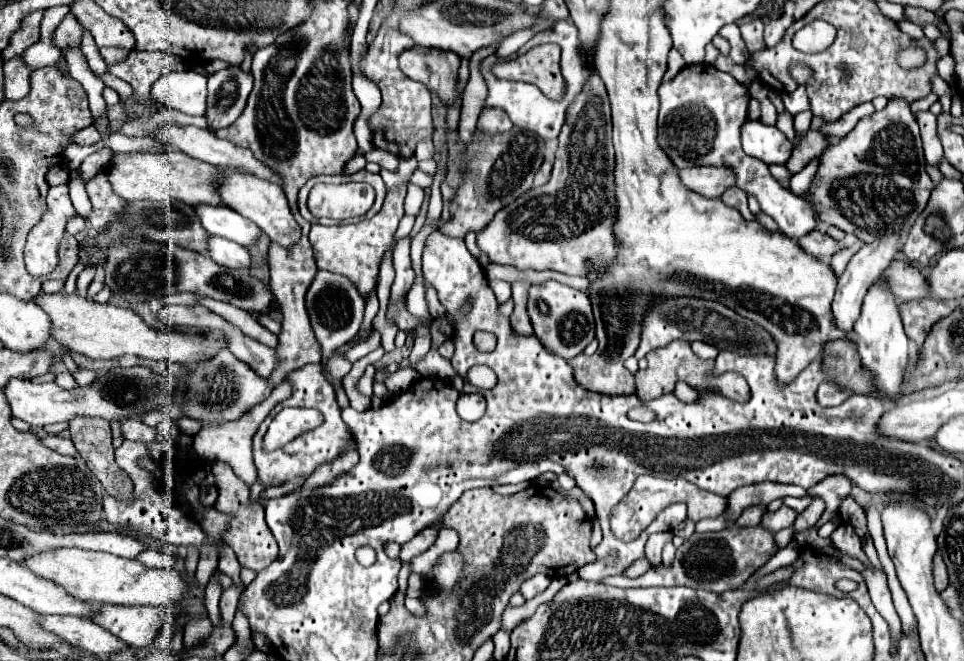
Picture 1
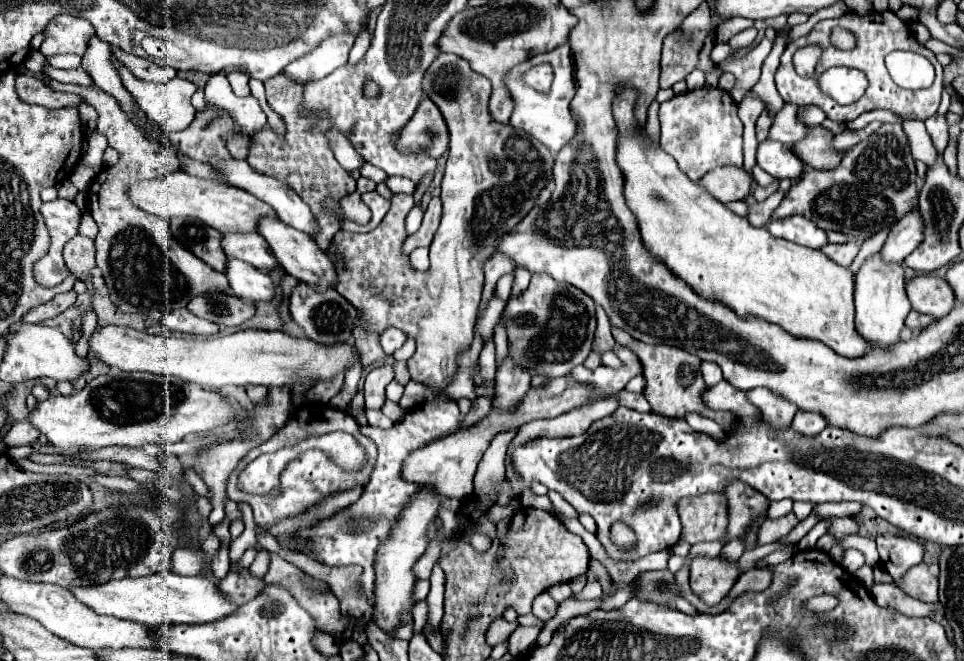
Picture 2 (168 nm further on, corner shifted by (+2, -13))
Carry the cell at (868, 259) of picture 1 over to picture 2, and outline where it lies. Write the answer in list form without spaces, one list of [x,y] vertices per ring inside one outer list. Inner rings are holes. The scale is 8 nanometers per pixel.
[[[915,208],[907,212],[893,228],[881,250],[887,262],[901,262],[923,242],[923,216]]]

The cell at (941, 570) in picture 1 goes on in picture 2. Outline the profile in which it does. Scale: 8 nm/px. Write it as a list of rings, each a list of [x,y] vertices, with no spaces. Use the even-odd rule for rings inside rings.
[[[923,562],[909,568],[897,586],[921,602],[937,602],[937,578],[931,576],[927,564]]]

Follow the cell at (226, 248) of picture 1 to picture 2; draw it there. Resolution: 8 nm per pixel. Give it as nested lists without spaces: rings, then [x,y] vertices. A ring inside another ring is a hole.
[[[229,258],[225,274],[227,274],[229,286],[239,298],[245,298],[251,302],[271,302],[275,298],[275,284],[271,282],[271,276],[263,270],[253,268],[247,262]]]

